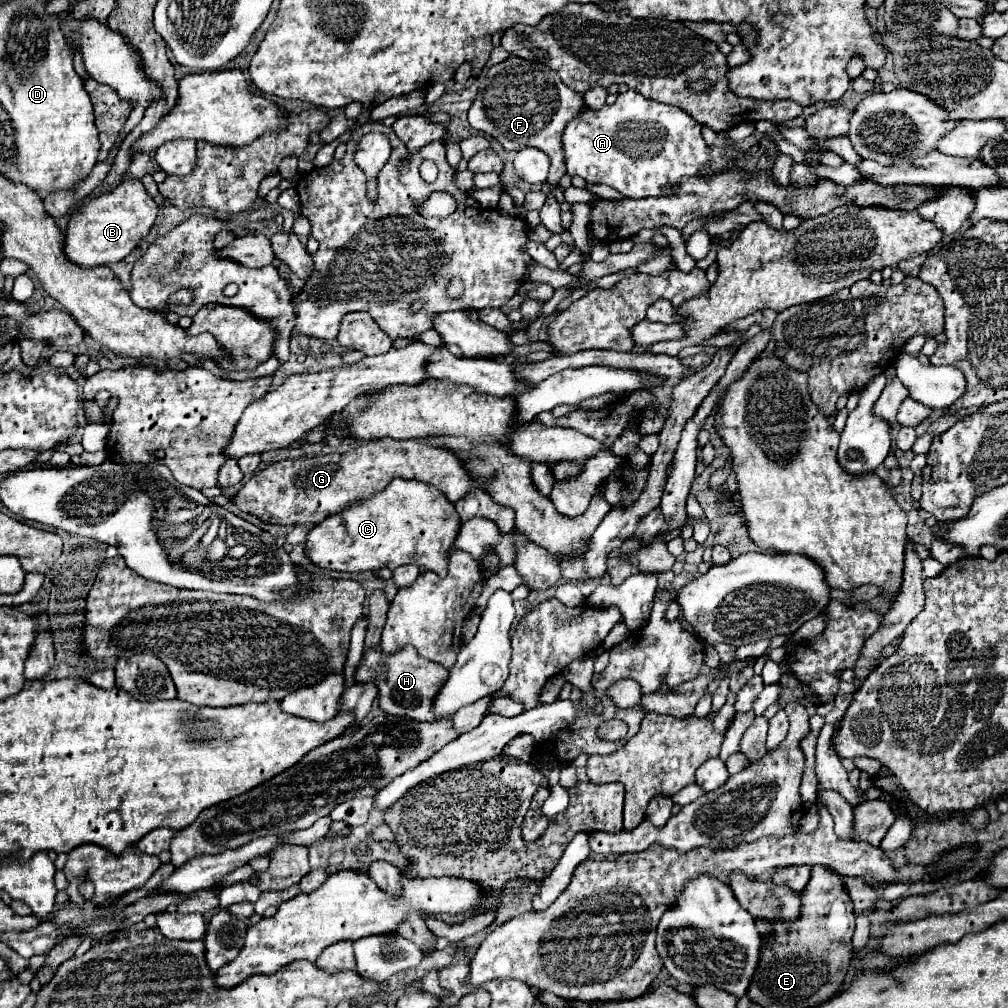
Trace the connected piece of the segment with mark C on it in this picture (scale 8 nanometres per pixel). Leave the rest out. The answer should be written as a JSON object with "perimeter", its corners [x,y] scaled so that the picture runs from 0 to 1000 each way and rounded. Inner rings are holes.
{"perimeter":[[[389,476],[379,488],[369,490],[365,494],[353,496],[339,504],[341,508],[333,508],[323,512],[317,520],[313,520],[304,532],[304,552],[310,560],[335,565],[335,567],[373,567],[377,563],[395,563],[401,560],[413,560],[417,563],[429,565],[435,571],[442,571],[444,565],[444,548],[448,536],[452,536],[452,528],[456,524],[456,512],[448,504],[448,498],[440,496],[440,490],[429,484],[427,480],[413,476]]]}

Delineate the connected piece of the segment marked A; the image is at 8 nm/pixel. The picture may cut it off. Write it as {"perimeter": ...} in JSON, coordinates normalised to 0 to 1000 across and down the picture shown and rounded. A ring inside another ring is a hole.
{"perimeter":[[[625,87],[623,91],[613,93],[611,103],[599,103],[595,109],[579,107],[575,115],[567,117],[562,123],[558,133],[562,171],[565,175],[575,175],[581,181],[601,183],[621,196],[655,194],[657,185],[671,185],[677,177],[692,175],[700,167],[702,145],[696,139],[694,127],[696,125],[690,123],[690,119],[687,119],[687,115],[683,115],[681,111],[675,111],[675,107],[653,103]]]}

